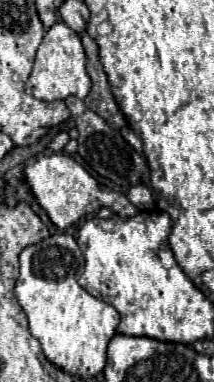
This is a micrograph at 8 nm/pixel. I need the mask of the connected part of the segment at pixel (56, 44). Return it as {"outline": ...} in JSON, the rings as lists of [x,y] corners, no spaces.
{"outline":[[[56,22],[44,34],[44,40],[36,52],[36,60],[34,60],[34,68],[28,78],[28,84],[32,88],[32,94],[38,100],[46,100],[46,102],[64,100],[68,96],[78,96],[80,100],[84,100],[86,94],[90,92],[92,82],[86,74],[86,54],[84,54],[80,36],[74,30],[70,30],[64,22]]]}

